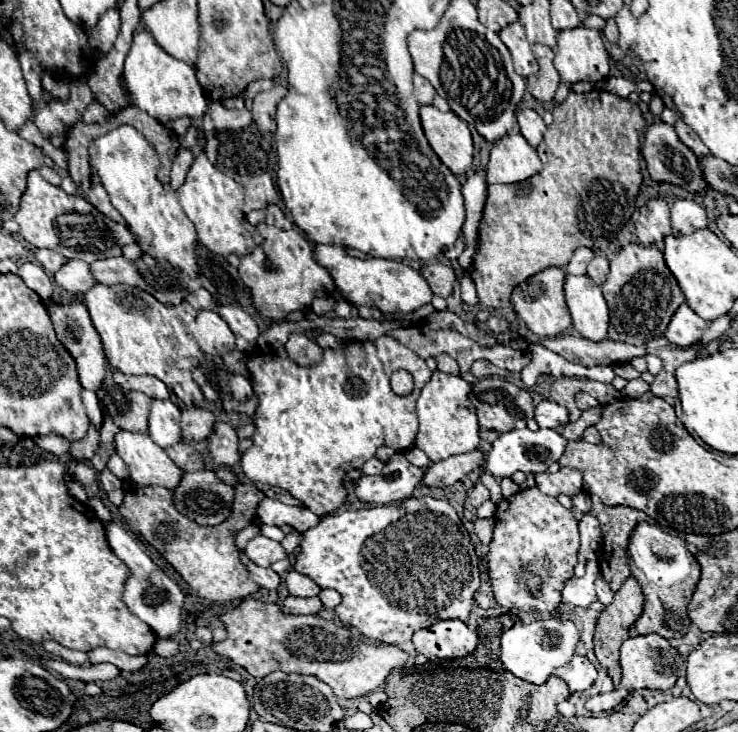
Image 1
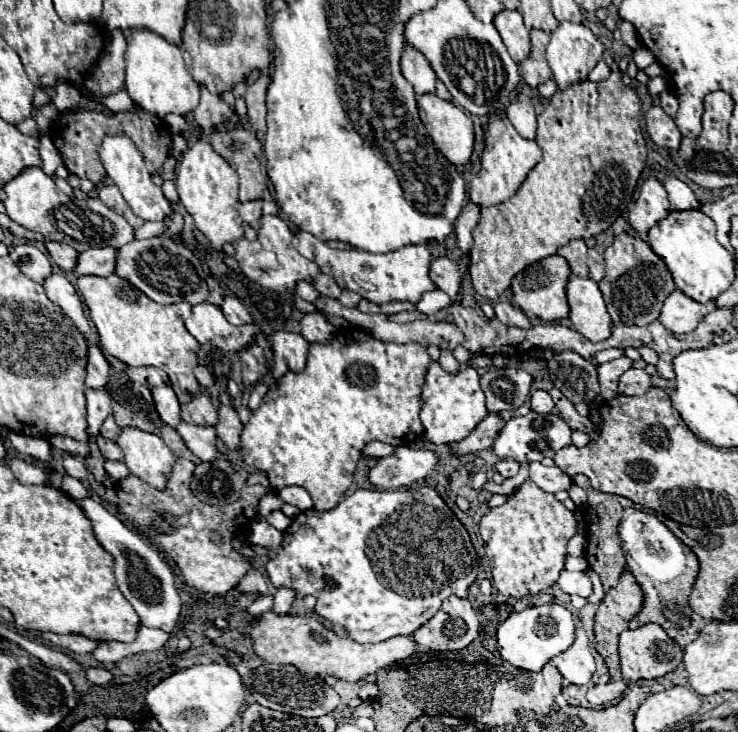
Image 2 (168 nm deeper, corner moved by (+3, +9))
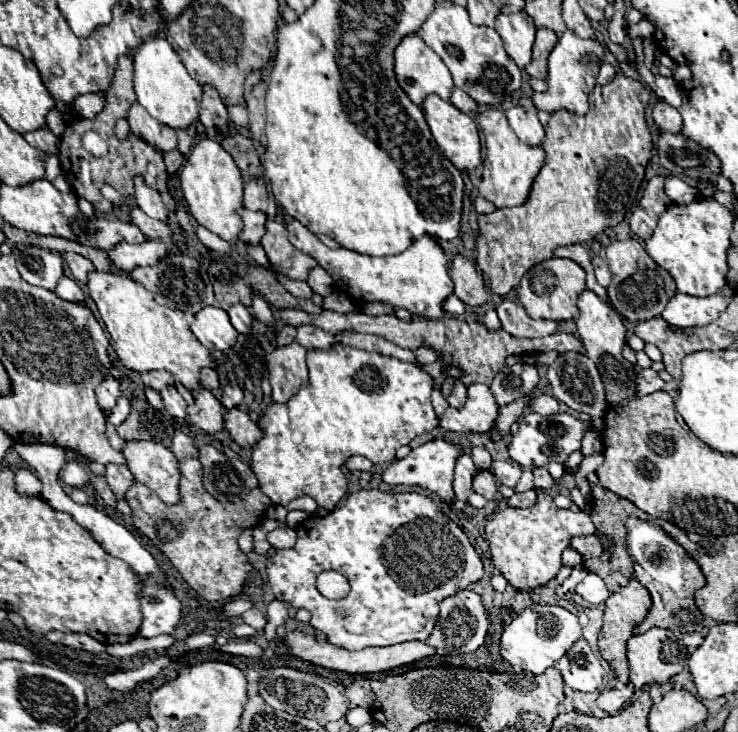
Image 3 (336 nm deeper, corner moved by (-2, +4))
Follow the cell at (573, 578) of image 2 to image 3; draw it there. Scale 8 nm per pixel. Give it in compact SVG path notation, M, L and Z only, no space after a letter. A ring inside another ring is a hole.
M589 573L589 575L575 587L575 593L581 595L583 599L587 599L589 603L595 603L595 605L605 603L607 597L609 597L609 591L607 591L603 579L601 579L599 575L595 575L595 573Z

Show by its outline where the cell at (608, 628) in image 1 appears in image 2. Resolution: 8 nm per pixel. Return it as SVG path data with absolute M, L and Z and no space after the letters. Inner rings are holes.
M624 570L618 584L614 588L610 588L604 596L604 600L600 602L598 606L598 612L596 612L596 622L594 622L594 634L596 634L596 642L594 642L594 648L596 652L604 658L608 670L610 670L610 676L614 680L620 680L620 658L618 658L618 636L620 632L628 630L628 622L640 612L642 608L642 590L636 582L636 578Z

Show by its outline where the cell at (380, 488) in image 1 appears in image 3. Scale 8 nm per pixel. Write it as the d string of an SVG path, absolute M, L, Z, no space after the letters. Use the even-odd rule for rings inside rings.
M435 439L429 441L417 449L413 449L405 459L391 463L385 471L383 471L383 481L387 485L419 485L423 489L429 489L433 493L437 493L441 497L441 501L451 503L453 501L453 469L455 469L455 461L459 457L459 447L443 441L443 439Z

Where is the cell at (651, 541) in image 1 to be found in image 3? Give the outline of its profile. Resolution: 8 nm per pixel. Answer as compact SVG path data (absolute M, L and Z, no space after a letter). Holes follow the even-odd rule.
M629 517L625 521L627 527L627 553L635 563L635 577L639 583L647 587L651 593L653 605L641 625L633 629L635 635L649 631L651 627L669 629L673 633L693 633L703 629L703 615L697 609L693 595L697 589L705 585L705 577L701 567L687 555L687 551L667 535L657 523L641 521L637 517Z

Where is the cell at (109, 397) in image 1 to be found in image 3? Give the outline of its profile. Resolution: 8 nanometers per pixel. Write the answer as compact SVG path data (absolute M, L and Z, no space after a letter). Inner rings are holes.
M131 397L131 413L129 417L117 427L121 439L147 439L169 447L173 439L173 419L167 417L163 411L151 407L141 397Z

